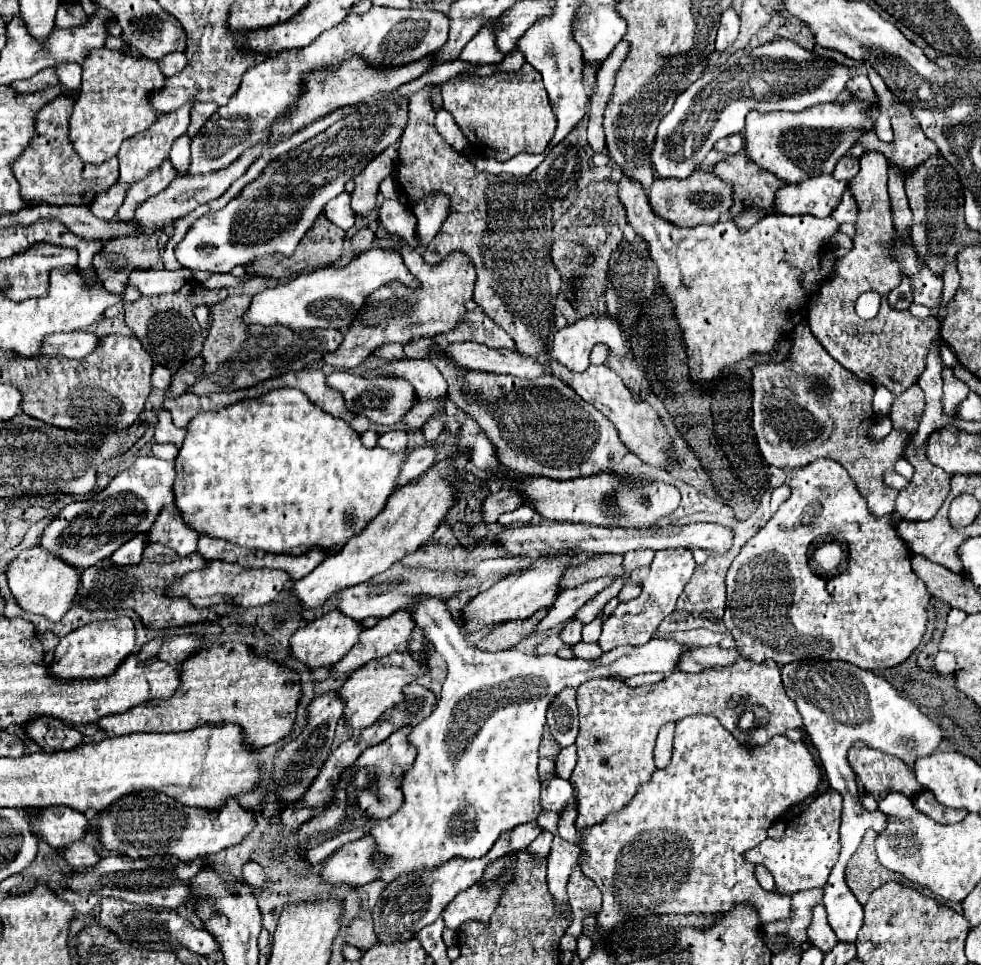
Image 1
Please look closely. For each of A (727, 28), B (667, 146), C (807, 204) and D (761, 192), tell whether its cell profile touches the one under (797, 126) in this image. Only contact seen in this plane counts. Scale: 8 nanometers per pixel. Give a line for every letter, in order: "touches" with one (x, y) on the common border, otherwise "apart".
A: apart
B: touches (782, 109)
C: touches (808, 178)
D: touches (763, 168)

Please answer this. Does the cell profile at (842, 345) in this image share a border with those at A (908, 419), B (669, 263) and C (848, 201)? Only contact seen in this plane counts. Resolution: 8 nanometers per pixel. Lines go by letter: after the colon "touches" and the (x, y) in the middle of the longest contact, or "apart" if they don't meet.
A: touches (905, 389)
B: touches (808, 307)
C: touches (855, 202)

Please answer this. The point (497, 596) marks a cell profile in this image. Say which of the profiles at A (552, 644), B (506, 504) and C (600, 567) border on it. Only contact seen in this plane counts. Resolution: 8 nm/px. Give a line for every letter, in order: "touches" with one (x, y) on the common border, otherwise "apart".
A: apart
B: apart
C: touches (563, 578)

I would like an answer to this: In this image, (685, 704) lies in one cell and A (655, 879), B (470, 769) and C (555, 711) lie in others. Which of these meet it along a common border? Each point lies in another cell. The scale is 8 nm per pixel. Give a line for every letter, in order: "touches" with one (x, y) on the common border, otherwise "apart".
A: touches (728, 730)
B: touches (600, 677)
C: touches (577, 716)

